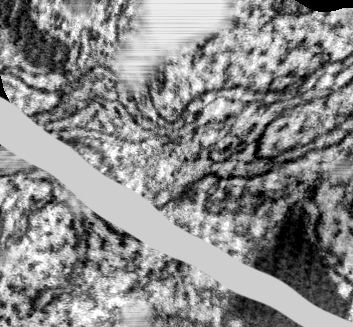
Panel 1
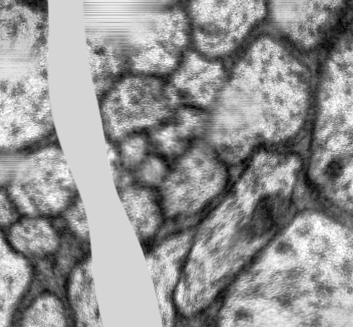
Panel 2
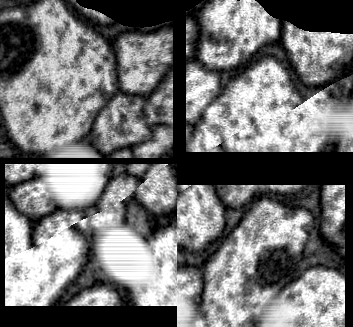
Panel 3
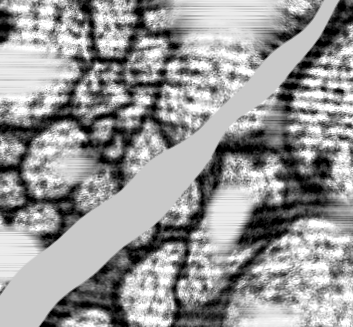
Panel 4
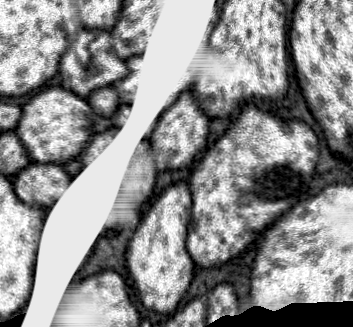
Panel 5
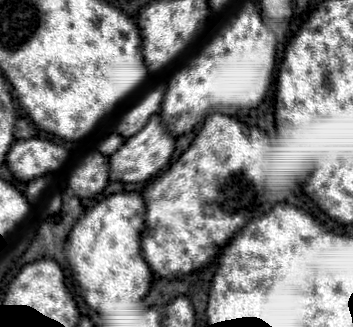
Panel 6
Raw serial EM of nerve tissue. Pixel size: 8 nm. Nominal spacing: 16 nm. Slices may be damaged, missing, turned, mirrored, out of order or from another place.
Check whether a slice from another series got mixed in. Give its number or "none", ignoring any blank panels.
1

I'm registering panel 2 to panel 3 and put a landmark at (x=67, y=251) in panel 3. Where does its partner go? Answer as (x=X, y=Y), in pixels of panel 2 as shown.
(x=15, y=268)

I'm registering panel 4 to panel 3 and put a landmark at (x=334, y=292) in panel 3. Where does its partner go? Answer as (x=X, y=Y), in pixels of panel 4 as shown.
(x=325, y=238)

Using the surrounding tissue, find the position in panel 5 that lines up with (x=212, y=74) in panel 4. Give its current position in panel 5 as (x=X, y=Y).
(x=246, y=41)

